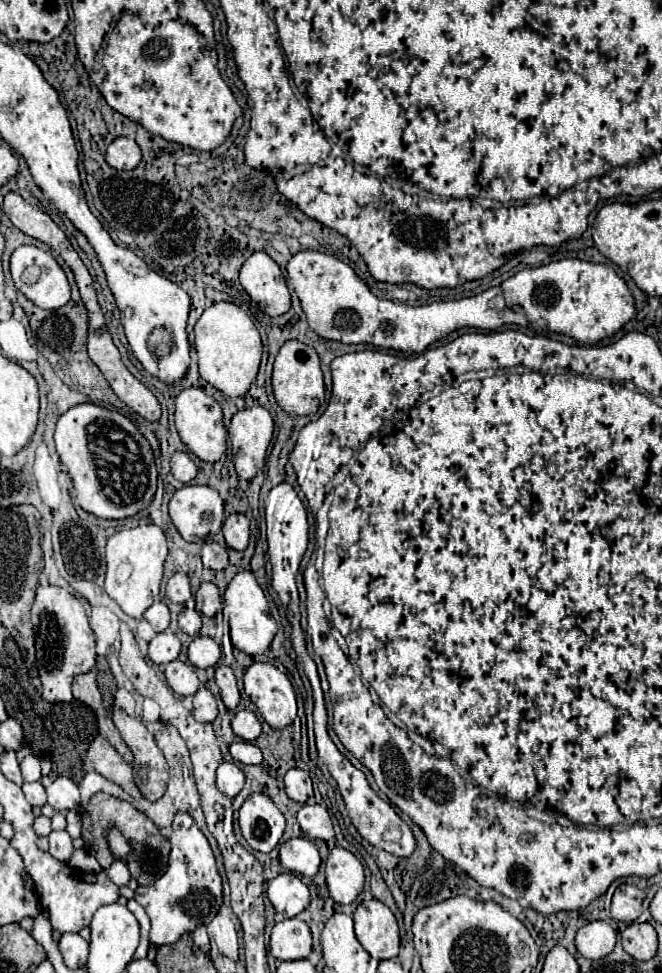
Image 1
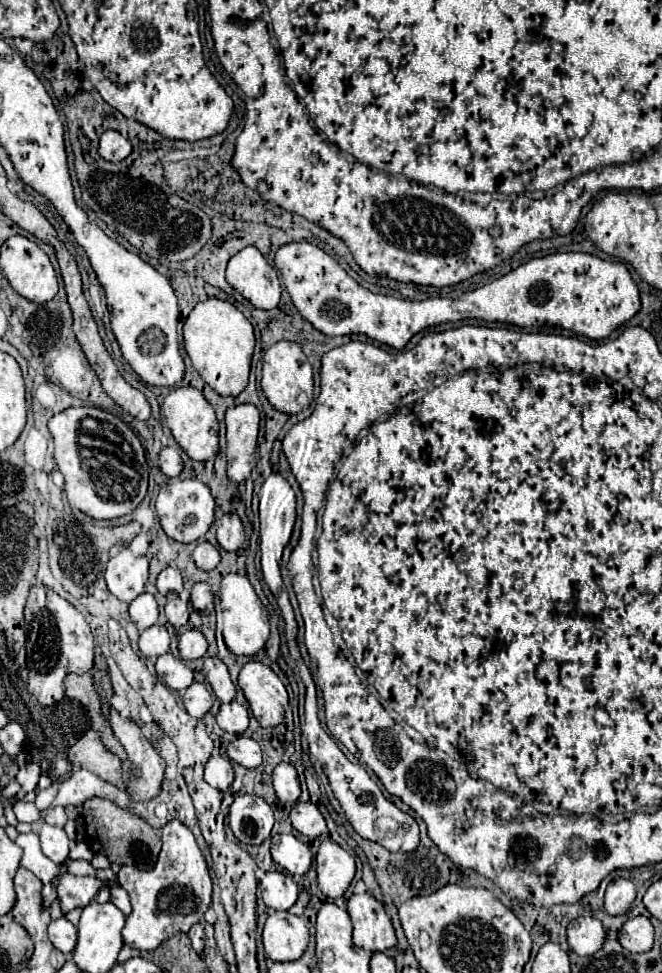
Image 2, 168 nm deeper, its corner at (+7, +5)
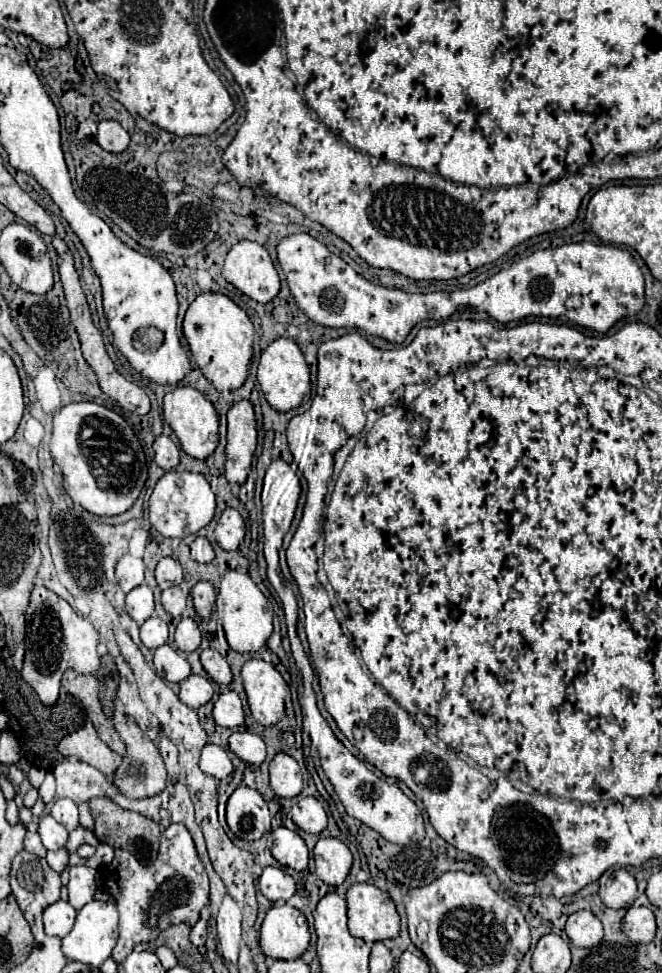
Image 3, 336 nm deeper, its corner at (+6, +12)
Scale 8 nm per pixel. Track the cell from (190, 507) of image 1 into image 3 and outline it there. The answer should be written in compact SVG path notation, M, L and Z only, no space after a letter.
M165 472L155 484L149 498L149 522L167 538L185 538L197 534L215 516L215 494L203 474L195 472Z

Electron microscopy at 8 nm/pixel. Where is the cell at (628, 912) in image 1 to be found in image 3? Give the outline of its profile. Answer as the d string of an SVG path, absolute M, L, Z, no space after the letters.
M615 870L601 892L601 900L607 908L627 908L637 898L637 882L627 870Z

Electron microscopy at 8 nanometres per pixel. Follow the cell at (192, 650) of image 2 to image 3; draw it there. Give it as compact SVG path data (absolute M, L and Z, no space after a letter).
M181 618L175 630L175 644L181 652L193 652L201 644L201 632L193 618Z

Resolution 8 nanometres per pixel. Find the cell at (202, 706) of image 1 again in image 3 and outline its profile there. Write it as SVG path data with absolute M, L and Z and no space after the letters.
M191 674L187 680L183 680L179 684L179 700L189 706L189 708L199 708L203 704L207 704L213 696L213 684L211 680Z

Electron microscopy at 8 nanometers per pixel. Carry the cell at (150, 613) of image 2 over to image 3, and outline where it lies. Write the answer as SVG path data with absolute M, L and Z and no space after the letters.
M141 584L139 588L133 588L125 598L125 606L127 606L129 616L141 626L147 618L153 616L155 602L153 602L151 588L147 584Z

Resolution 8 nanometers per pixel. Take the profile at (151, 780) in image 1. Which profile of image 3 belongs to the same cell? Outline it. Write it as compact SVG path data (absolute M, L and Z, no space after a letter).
M117 712L113 716L113 724L115 724L115 730L119 732L121 740L127 746L127 754L123 756L121 766L115 770L113 784L127 798L151 798L151 796L159 794L165 788L165 780L167 780L167 770L165 770L165 764L163 764L163 758L161 758L159 750L149 740L149 736L137 726L137 722L131 720L131 718L127 718L125 714L119 714Z

